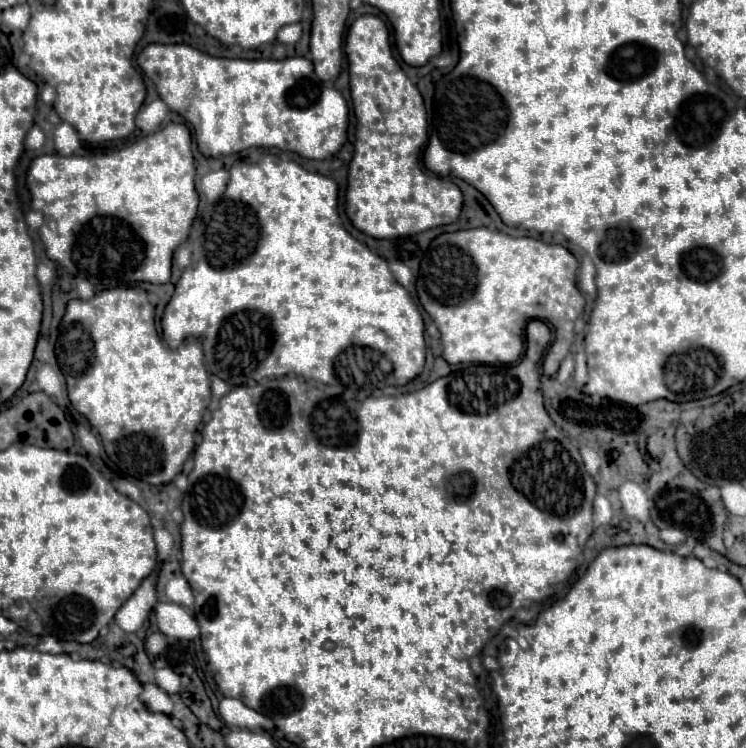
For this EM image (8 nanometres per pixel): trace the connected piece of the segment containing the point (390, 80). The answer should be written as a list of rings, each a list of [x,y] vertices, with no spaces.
[[[361,15],[347,31],[351,97],[357,117],[355,155],[349,163],[347,215],[351,223],[375,239],[415,235],[457,221],[463,193],[457,185],[429,177],[421,155],[427,145],[427,111],[419,89],[395,61],[389,29],[375,15]]]

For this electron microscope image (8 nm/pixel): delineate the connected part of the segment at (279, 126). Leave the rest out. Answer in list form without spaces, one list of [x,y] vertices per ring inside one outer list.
[[[147,45],[139,57],[139,67],[155,83],[161,99],[169,109],[183,115],[195,129],[197,147],[207,157],[233,155],[249,147],[279,147],[299,153],[307,159],[327,159],[335,155],[347,141],[349,107],[335,87],[327,87],[313,71],[313,63],[305,57],[275,59],[219,59],[189,45]]]

